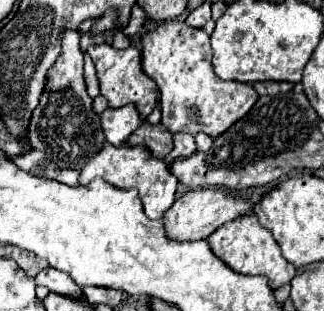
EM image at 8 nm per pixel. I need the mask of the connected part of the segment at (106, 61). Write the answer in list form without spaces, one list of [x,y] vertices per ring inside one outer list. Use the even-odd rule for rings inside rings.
[[[91,44],[87,48],[87,54],[91,56],[91,60],[95,64],[97,80],[101,86],[101,96],[107,98],[109,106],[119,108],[125,104],[135,104],[141,118],[145,120],[153,112],[153,108],[157,106],[159,92],[157,92],[155,82],[149,80],[141,68],[141,50],[137,50],[133,46],[129,46],[125,50],[115,50],[109,44]]]

